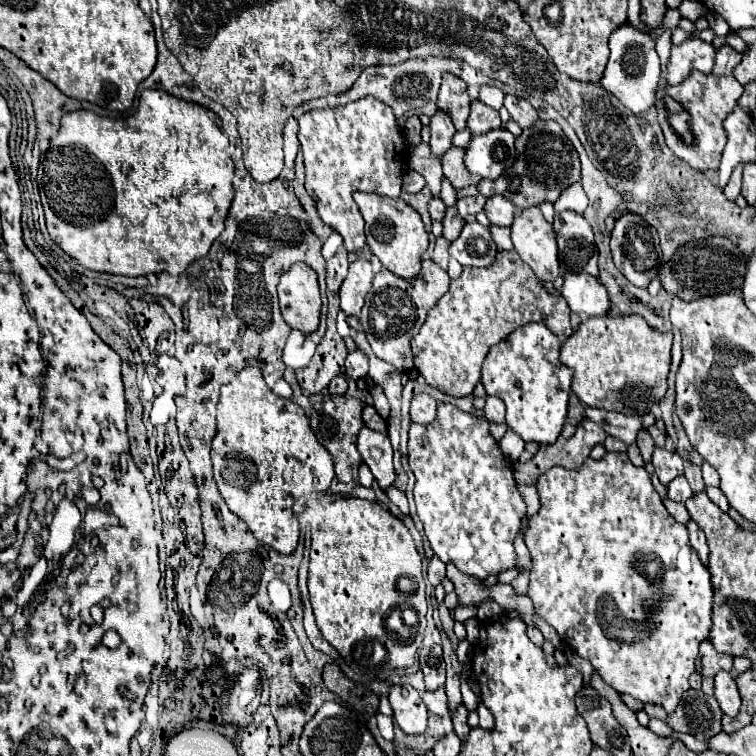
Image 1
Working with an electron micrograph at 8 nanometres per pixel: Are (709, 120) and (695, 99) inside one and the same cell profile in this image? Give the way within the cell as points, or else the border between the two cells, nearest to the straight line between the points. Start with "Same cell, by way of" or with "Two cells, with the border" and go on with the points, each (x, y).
Same cell, by way of (703, 110)

